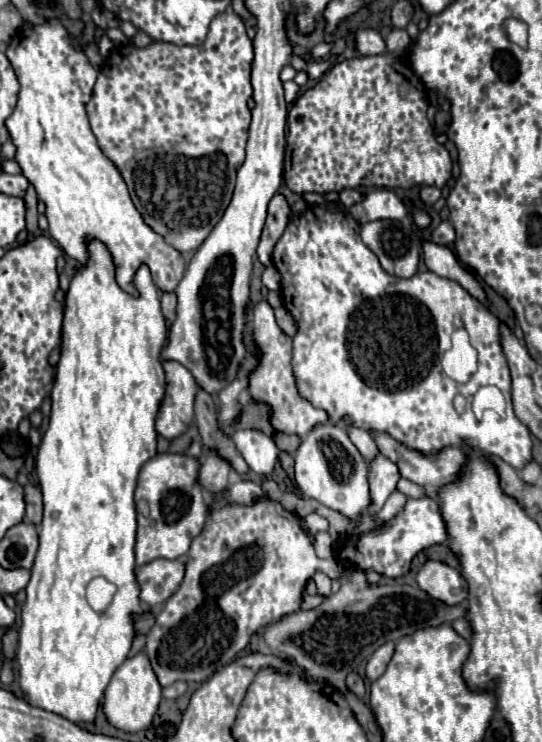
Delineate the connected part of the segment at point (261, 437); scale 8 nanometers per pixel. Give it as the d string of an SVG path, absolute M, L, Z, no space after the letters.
M234 430L230 438L250 470L258 474L270 474L274 470L278 462L278 448L270 436L258 430Z

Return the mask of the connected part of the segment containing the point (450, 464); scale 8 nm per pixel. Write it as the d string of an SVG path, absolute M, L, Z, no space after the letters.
M372 434L378 450L392 460L402 478L408 478L422 486L446 486L448 482L456 482L464 462L468 460L466 450L462 448L444 448L438 456L424 456L416 450L410 450L390 438L388 434Z

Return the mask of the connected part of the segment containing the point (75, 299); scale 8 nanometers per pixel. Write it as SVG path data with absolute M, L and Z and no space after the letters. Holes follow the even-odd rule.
M86 240L86 250L88 250L88 262L84 266L80 266L76 270L76 274L70 280L70 288L66 292L66 308L64 308L64 322L62 322L62 344L60 344L60 360L56 364L56 380L54 380L54 388L52 388L52 412L50 412L50 424L48 430L42 438L38 456L36 456L36 476L38 476L38 484L42 490L42 500L44 500L44 516L42 522L38 526L38 536L40 536L40 548L32 566L32 578L26 586L26 602L22 606L22 628L20 628L20 644L18 644L18 652L16 652L16 660L18 660L18 674L20 674L20 688L26 692L28 702L32 702L34 706L40 706L44 710L56 712L76 724L84 724L84 722L92 722L102 698L104 698L104 690L114 674L114 670L126 660L132 640L134 640L134 620L132 614L142 612L142 604L138 600L140 588L134 576L134 542L136 542L136 504L134 504L134 490L136 490L136 482L138 482L138 474L140 468L156 456L156 414L160 408L160 402L164 398L164 370L162 370L162 360L160 360L160 352L162 346L166 342L166 320L160 312L160 296L158 296L158 288L150 276L148 266L140 266L132 278L134 288L138 292L138 296L132 296L128 292L124 292L118 284L116 284L116 268L114 268L114 260L110 250L100 242L100 240ZM96 576L104 576L110 582L114 582L118 586L118 592L112 600L112 604L108 606L108 610L104 614L96 614L90 604L86 602L86 586L92 578Z

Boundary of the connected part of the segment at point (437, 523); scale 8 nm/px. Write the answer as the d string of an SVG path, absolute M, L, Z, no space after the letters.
M428 496L426 498L410 498L406 502L406 508L396 518L386 522L382 528L374 530L374 534L370 532L364 536L350 538L336 552L336 558L350 560L360 570L374 568L378 574L384 574L388 578L398 578L410 570L410 562L420 550L436 546L436 544L444 544L444 542L448 542L448 530L444 526L444 518L440 514L438 502Z

